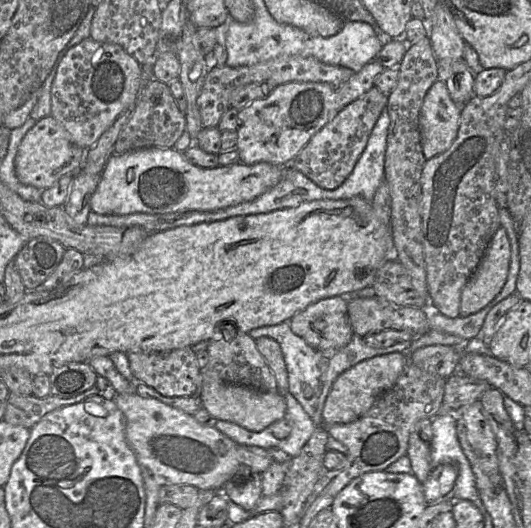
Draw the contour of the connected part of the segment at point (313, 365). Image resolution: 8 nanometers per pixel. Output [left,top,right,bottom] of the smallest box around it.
[248,320,412,426]

